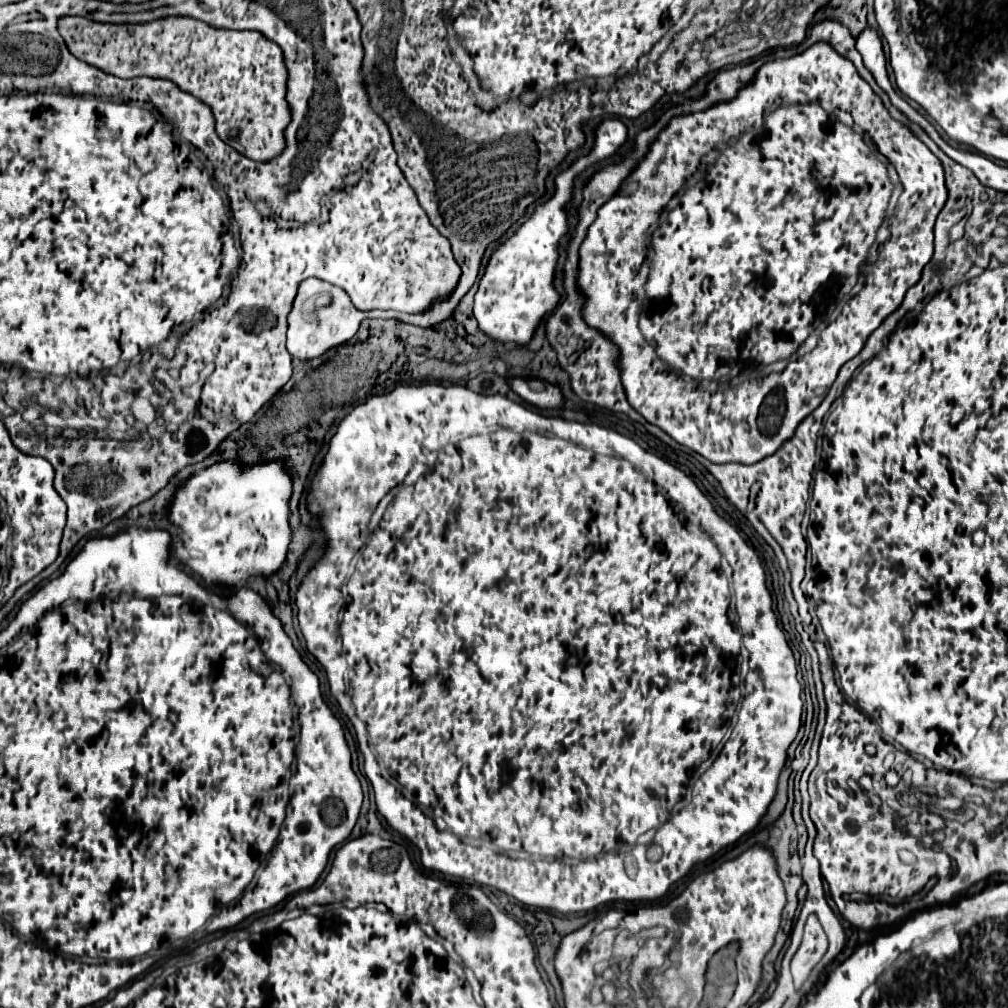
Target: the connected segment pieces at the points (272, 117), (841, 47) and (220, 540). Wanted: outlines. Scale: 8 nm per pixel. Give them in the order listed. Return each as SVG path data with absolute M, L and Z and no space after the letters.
M67 17L59 21L59 33L77 59L103 73L121 79L169 79L197 97L211 109L221 141L241 155L271 161L283 151L283 131L291 121L285 103L287 67L283 67L279 47L257 31L215 31L187 17L167 17L145 25L103 25Z
M821 21L821 23L813 25L813 29L805 37L805 41L801 41L799 45L793 45L791 49L777 49L769 57L793 57L797 53L803 53L807 47L811 47L817 41L831 43L833 49L843 57L847 57L847 53L857 53L855 39L847 31L847 27L843 27L839 21Z
M235 461L215 463L199 473L195 473L187 485L183 485L169 509L169 517L179 531L179 543L175 555L181 565L197 573L205 583L235 585L245 581L249 575L271 575L287 559L287 547L291 541L289 517L289 499L291 499L291 475L285 473L285 463L273 461L267 465L241 465Z

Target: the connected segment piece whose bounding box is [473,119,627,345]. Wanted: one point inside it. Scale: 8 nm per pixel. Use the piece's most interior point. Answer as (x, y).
(516, 290)

